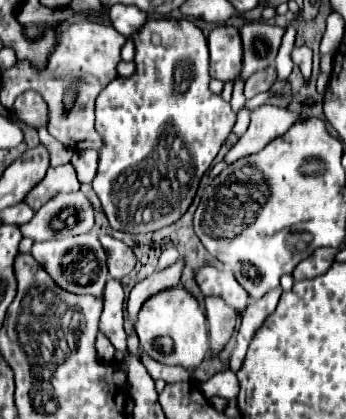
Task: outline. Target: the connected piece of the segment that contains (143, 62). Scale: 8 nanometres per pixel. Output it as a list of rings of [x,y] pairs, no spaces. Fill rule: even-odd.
[[[149,18],[149,24],[137,36],[133,36],[137,54],[135,64],[137,70],[129,78],[115,78],[97,98],[95,110],[95,130],[103,136],[105,148],[99,152],[99,170],[93,180],[93,190],[97,192],[103,212],[113,230],[143,234],[155,232],[159,228],[171,226],[185,214],[191,204],[191,196],[195,184],[207,172],[211,162],[215,160],[219,148],[223,146],[225,138],[229,136],[235,114],[221,96],[209,90],[209,50],[207,50],[207,36],[195,26],[191,20],[175,20],[175,18]],[[171,124],[177,130],[177,136],[189,148],[189,154],[195,164],[195,174],[191,180],[189,194],[183,192],[183,206],[173,206],[173,214],[165,214],[159,222],[127,222],[119,220],[117,200],[113,196],[113,186],[117,176],[123,174],[127,168],[133,168],[145,160],[159,144],[163,128]]]

